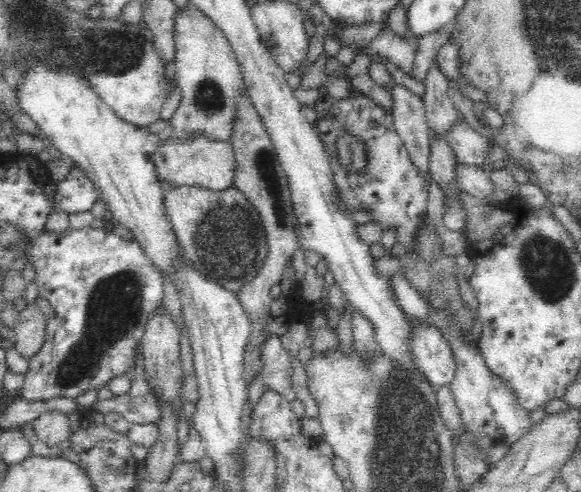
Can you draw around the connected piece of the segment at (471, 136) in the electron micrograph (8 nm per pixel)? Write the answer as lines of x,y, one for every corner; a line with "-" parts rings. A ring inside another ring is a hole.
457,110
455,119
449,122
445,130
445,135
455,153
455,159
461,162
483,164
485,151
493,148
487,144
486,137
470,126
466,114

